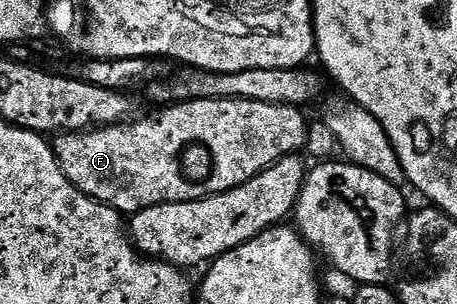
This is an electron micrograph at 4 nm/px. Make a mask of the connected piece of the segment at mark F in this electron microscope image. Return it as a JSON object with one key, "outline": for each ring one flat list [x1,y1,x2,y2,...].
{"outline":[[188,100,167,106,162,109,160,116,152,120,132,119,130,122,109,124,106,126,92,127,84,131,68,131,54,137,53,147,55,157,63,167,63,173,82,190,87,196,115,208,120,214,134,214,143,208,152,208,158,204,172,204,173,202,189,202,190,200,204,200,206,196,216,196,222,192,233,190,245,182,249,182,257,174,261,174,271,164,277,164,282,156,290,156,306,149,307,130,309,120,302,116,298,107,289,104,270,104,269,102,257,102,256,100]]}

